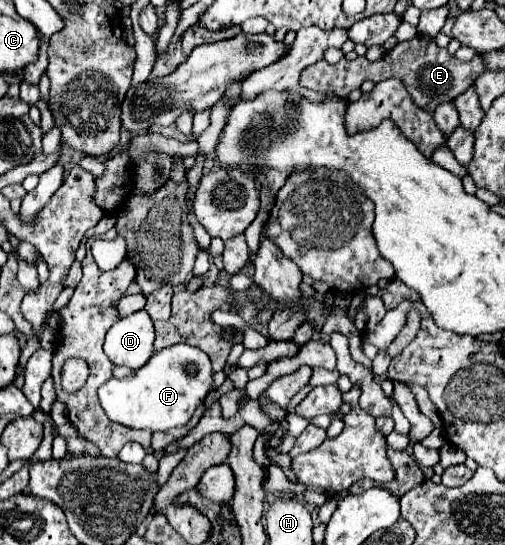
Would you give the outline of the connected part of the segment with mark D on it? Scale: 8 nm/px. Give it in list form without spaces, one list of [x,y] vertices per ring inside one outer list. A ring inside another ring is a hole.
[[[146,311],[122,317],[106,335],[104,353],[114,365],[140,369],[154,355],[154,321]]]

